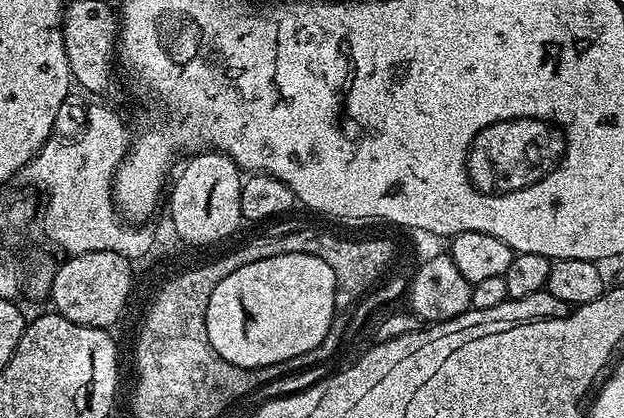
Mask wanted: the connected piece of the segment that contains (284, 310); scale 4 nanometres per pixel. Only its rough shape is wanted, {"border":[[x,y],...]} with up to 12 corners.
{"border":[[247,263],[212,293],[209,337],[241,365],[320,348],[335,272]]}

